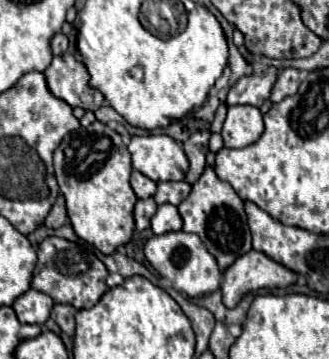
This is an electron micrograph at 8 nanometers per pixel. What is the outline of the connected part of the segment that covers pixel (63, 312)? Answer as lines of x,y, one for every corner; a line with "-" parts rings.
55,305
51,311
51,319
61,327
63,333
67,333
69,337
75,333
75,307
71,305

